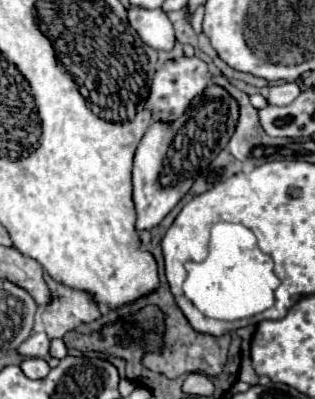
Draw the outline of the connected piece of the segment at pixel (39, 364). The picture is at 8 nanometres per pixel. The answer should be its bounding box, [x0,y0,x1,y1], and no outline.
[20,357,50,379]

